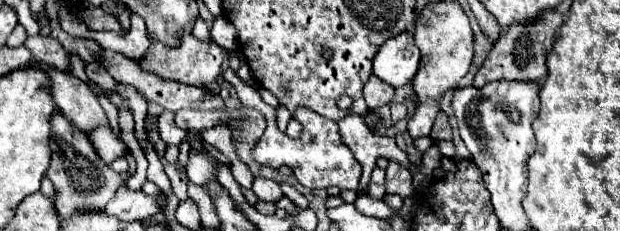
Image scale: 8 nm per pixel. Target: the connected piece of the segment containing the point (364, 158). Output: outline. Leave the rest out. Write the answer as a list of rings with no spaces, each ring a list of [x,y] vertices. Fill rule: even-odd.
[[[351,115],[343,121],[339,121],[339,131],[341,131],[341,139],[345,141],[345,145],[353,151],[355,159],[361,163],[362,176],[359,186],[356,190],[342,190],[340,196],[346,203],[354,203],[357,197],[364,193],[370,180],[375,161],[379,157],[385,157],[389,161],[397,161],[403,167],[409,167],[409,157],[405,151],[401,151],[395,145],[395,139],[391,137],[381,137],[381,135],[373,135],[363,117],[359,115]]]

